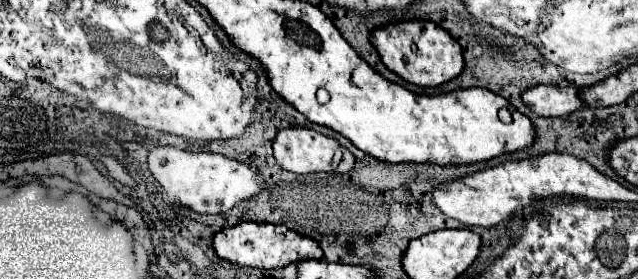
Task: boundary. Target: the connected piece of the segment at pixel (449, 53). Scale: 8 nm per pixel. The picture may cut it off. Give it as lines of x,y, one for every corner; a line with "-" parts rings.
406,21
398,25
380,27
372,33
372,43
380,53
382,63
400,75
404,81
410,81
420,87
438,87
456,79
464,69
462,47
446,33
442,27
432,21

